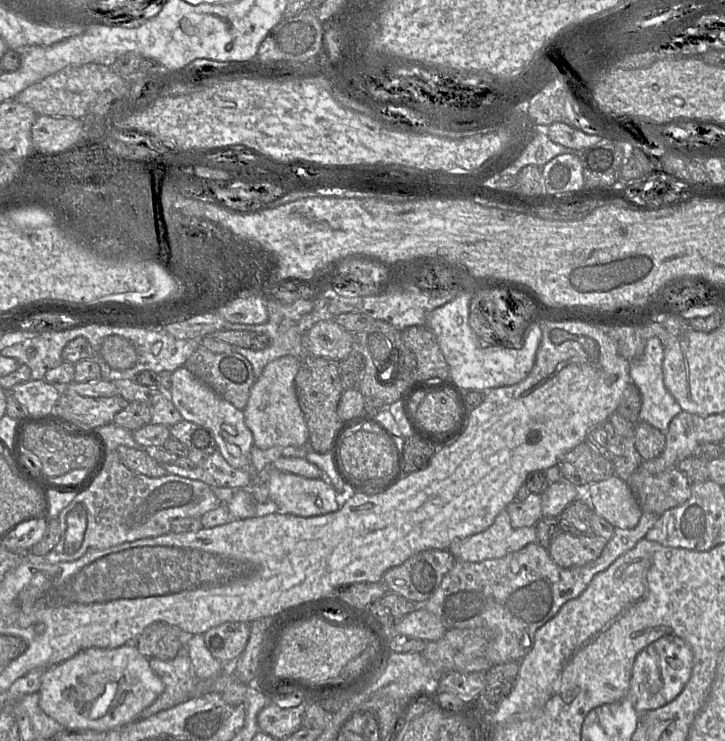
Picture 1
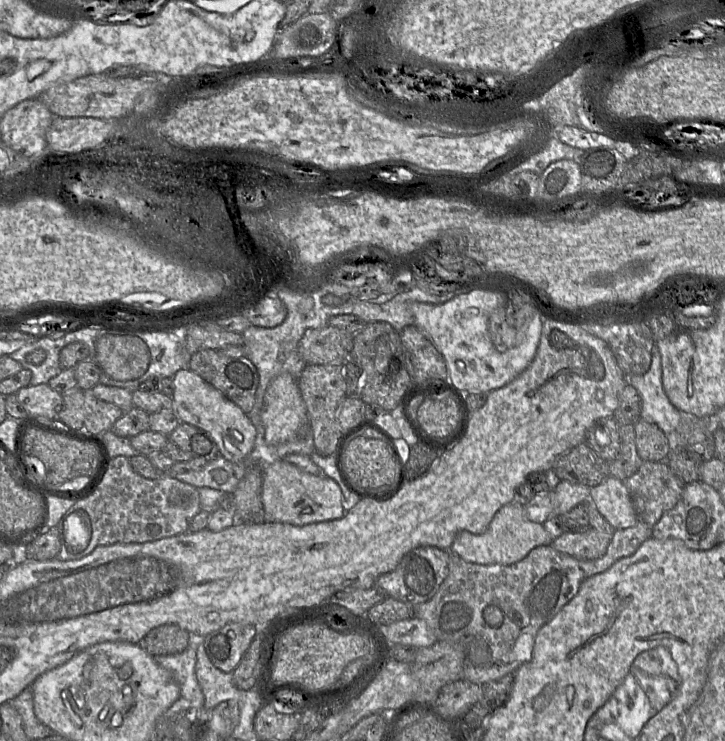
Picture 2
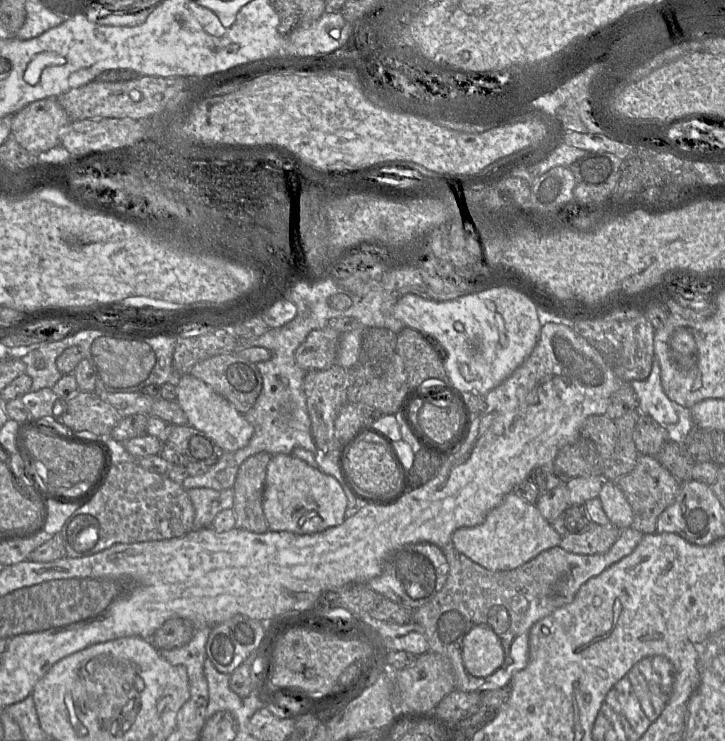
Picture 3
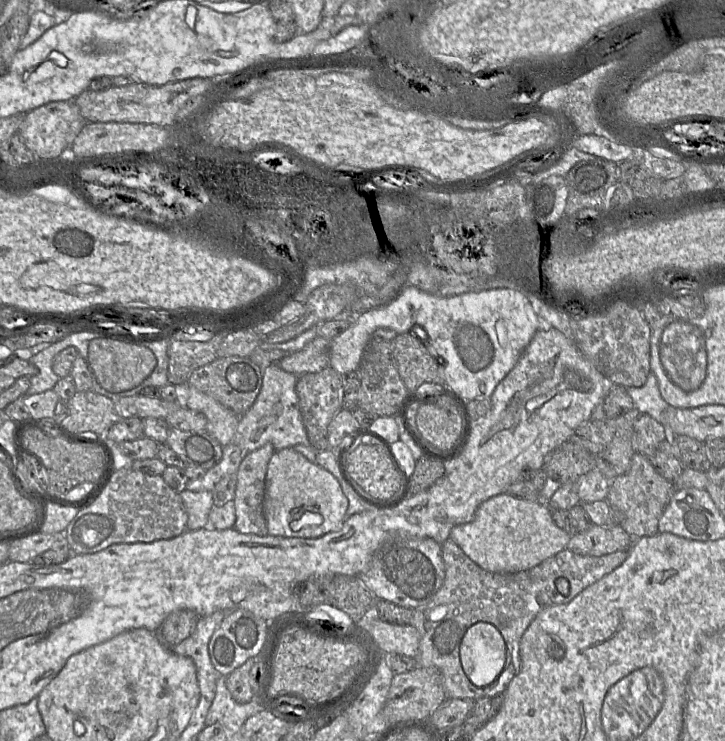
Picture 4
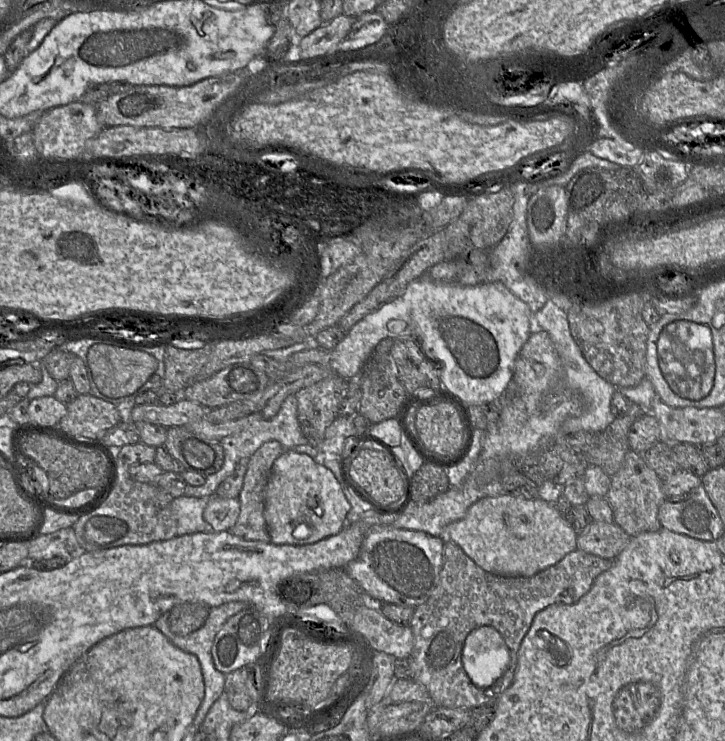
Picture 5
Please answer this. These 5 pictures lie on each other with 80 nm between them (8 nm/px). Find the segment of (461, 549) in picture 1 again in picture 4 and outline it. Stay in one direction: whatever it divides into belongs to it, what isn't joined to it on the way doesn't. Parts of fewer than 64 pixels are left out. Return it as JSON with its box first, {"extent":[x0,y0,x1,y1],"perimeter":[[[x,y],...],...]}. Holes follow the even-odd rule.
{"extent":[450,493,572,573],"perimeter":[[[501,493],[484,501],[472,521],[457,525],[450,539],[479,567],[493,573],[517,573],[529,570],[567,549],[572,534],[559,528],[547,503],[527,501]]]}

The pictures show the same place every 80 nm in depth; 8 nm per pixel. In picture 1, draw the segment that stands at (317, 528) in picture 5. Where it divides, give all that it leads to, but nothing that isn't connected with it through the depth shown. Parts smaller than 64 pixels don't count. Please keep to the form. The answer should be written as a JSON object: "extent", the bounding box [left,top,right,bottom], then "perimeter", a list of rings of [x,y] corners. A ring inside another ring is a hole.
{"extent":[268,466,340,517],"perimeter":[[[271,466],[268,491],[278,513],[299,517],[330,514],[340,509],[335,488],[322,479],[310,479]]]}

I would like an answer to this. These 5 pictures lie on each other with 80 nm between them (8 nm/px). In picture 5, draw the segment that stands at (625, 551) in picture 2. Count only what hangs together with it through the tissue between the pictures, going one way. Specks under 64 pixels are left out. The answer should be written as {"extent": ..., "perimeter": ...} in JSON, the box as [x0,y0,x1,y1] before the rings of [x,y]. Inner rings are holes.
{"extent":[408,541,613,710],"perimeter":[[[446,541],[439,583],[432,596],[423,605],[415,609],[410,622],[414,634],[414,647],[408,658],[412,669],[412,679],[427,689],[435,707],[472,710],[484,704],[493,703],[495,698],[511,686],[516,668],[507,665],[502,676],[491,687],[477,687],[470,680],[462,662],[462,651],[467,636],[478,627],[494,627],[507,644],[509,660],[510,655],[518,656],[521,642],[538,612],[553,604],[577,603],[591,589],[595,579],[601,573],[607,571],[613,565],[613,562],[613,559],[605,559],[577,549],[534,576],[500,576],[484,571],[459,546],[451,541]]]}

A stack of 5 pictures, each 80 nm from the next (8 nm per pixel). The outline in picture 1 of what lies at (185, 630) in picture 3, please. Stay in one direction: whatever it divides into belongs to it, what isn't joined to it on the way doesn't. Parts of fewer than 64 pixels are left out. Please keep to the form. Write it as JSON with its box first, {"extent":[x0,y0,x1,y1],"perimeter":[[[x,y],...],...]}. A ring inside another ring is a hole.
{"extent":[133,622,182,661],"perimeter":[[[155,622],[146,627],[133,643],[148,659],[158,658],[169,661],[177,656],[182,647],[180,631],[182,630],[177,626]]]}

